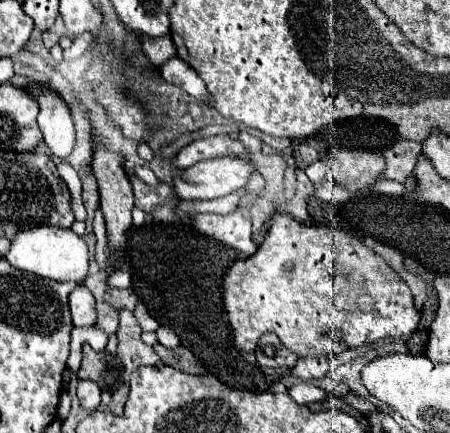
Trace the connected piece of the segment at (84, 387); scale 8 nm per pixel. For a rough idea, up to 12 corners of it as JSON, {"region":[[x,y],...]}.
{"region":[[78,381],[78,399],[88,411],[100,405],[100,387]]}

